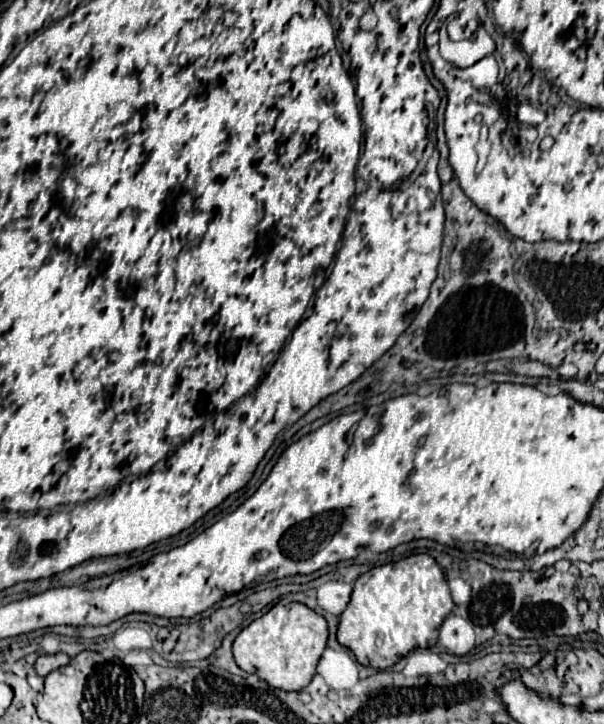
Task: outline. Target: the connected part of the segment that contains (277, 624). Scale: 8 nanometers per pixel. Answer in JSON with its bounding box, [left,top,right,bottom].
[233,603,327,691]

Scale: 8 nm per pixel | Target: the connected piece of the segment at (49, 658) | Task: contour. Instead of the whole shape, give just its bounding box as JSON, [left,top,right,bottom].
[35,653,69,677]

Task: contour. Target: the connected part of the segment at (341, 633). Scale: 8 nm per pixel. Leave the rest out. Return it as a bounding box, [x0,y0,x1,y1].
[337,555,453,669]

